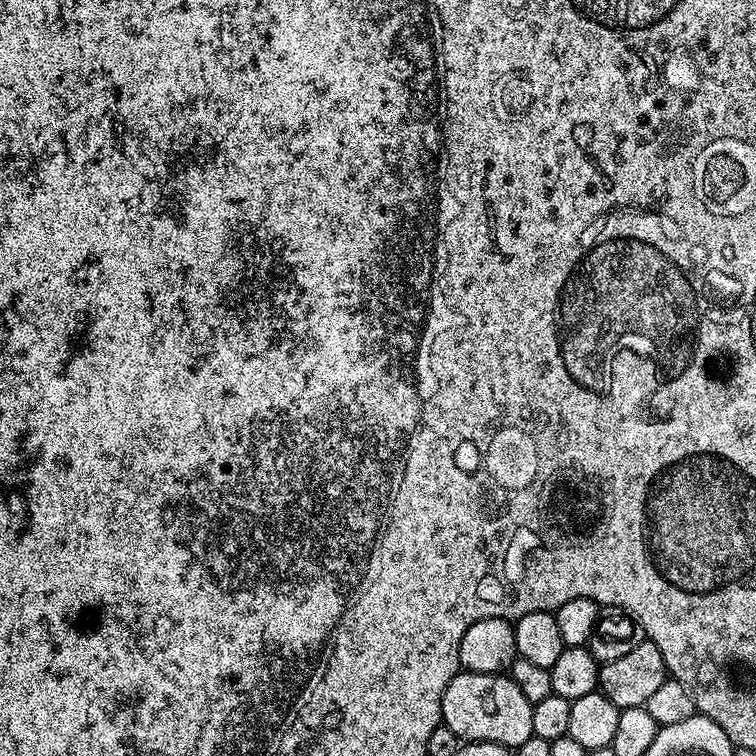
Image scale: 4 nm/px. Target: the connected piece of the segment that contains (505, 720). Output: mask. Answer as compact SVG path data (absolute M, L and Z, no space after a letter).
M459 671L456 677L446 686L442 694L442 714L441 721L454 734L460 736L461 741L467 742L477 740L478 742L498 742L506 747L515 750L519 744L526 742L526 738L532 736L532 706L533 704L518 690L518 686L513 682L508 674L478 674L477 672Z

